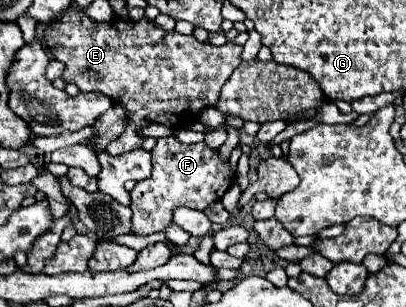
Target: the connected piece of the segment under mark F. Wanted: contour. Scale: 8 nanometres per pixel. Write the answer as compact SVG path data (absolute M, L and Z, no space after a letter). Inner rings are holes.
M175 136L159 138L151 154L151 176L145 182L135 184L135 188L131 190L133 230L139 236L163 232L173 222L173 210L179 206L205 210L209 204L217 202L235 180L231 174L229 160L223 160L219 150L209 148L205 142L181 144Z

